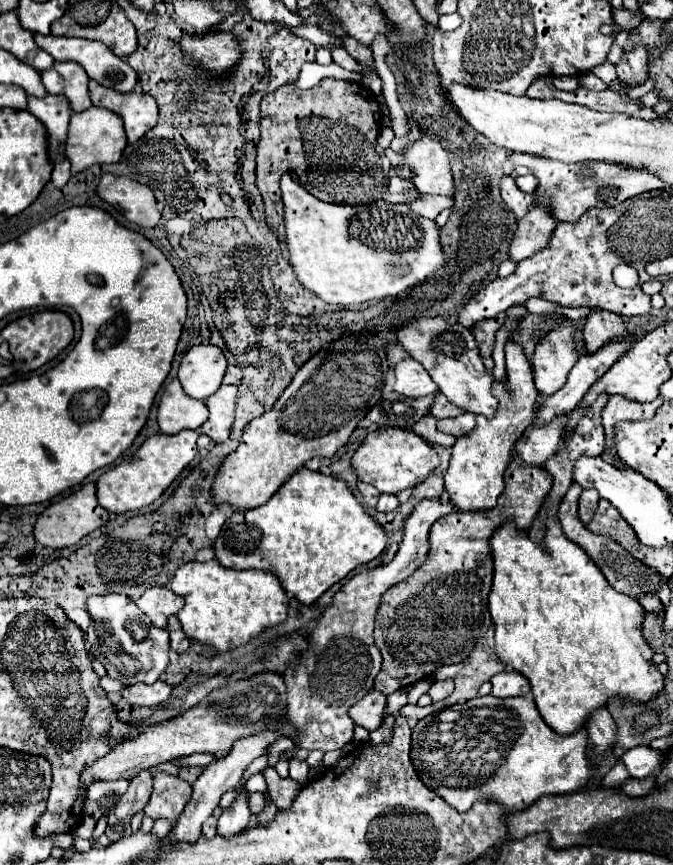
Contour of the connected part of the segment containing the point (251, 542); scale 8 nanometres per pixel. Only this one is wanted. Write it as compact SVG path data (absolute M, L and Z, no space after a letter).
M309 468L297 470L263 506L233 512L233 516L223 524L217 540L213 542L215 558L221 566L233 570L269 570L279 576L283 588L295 596L301 604L313 604L325 590L335 582L345 578L359 564L377 558L387 546L387 536L379 524L363 510L347 484L339 478L313 472Z

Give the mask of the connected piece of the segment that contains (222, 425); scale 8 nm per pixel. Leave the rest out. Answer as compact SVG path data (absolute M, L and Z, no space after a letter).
M221 386L211 398L205 400L209 408L209 418L201 426L201 432L215 442L225 442L235 418L235 396L237 386Z

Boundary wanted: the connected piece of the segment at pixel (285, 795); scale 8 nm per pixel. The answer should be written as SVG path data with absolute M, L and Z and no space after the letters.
M269 766L265 772L263 772L265 780L267 780L267 786L269 786L269 798L275 802L275 804L291 804L293 798L299 794L301 786L290 777L279 778L279 774L275 772L273 766Z

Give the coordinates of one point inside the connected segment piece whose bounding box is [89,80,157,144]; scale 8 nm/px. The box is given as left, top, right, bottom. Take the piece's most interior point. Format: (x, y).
(139, 113)

